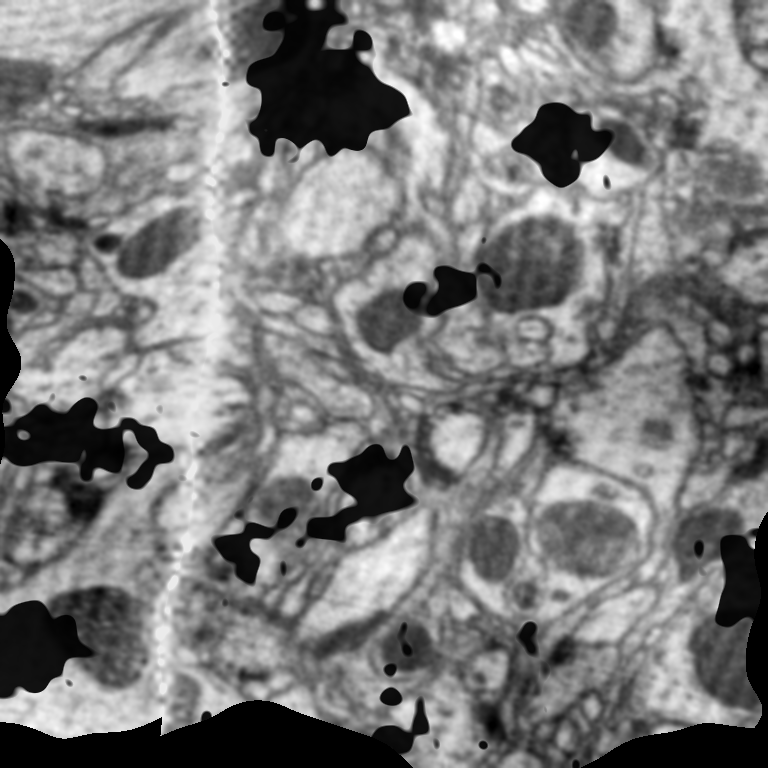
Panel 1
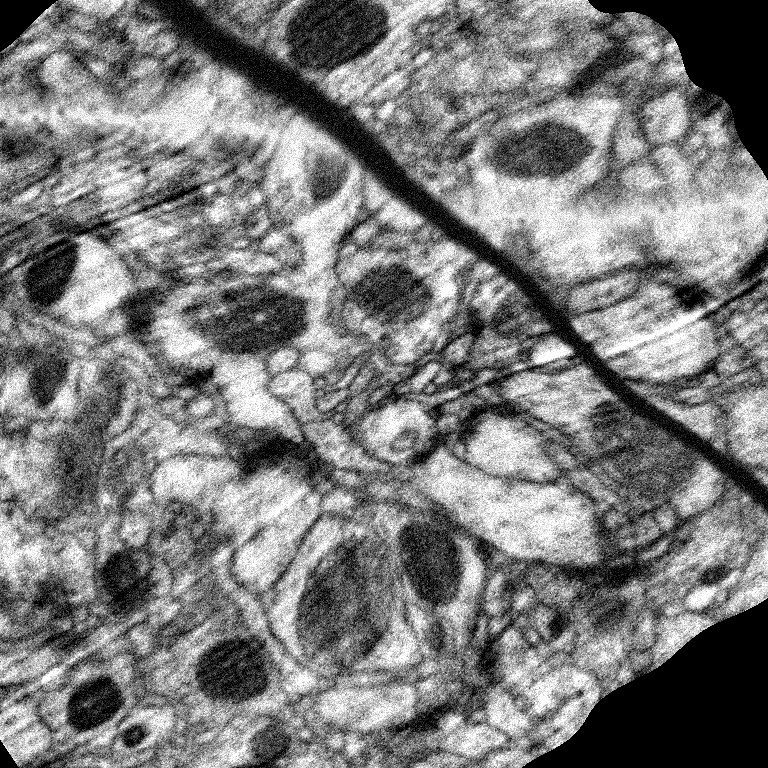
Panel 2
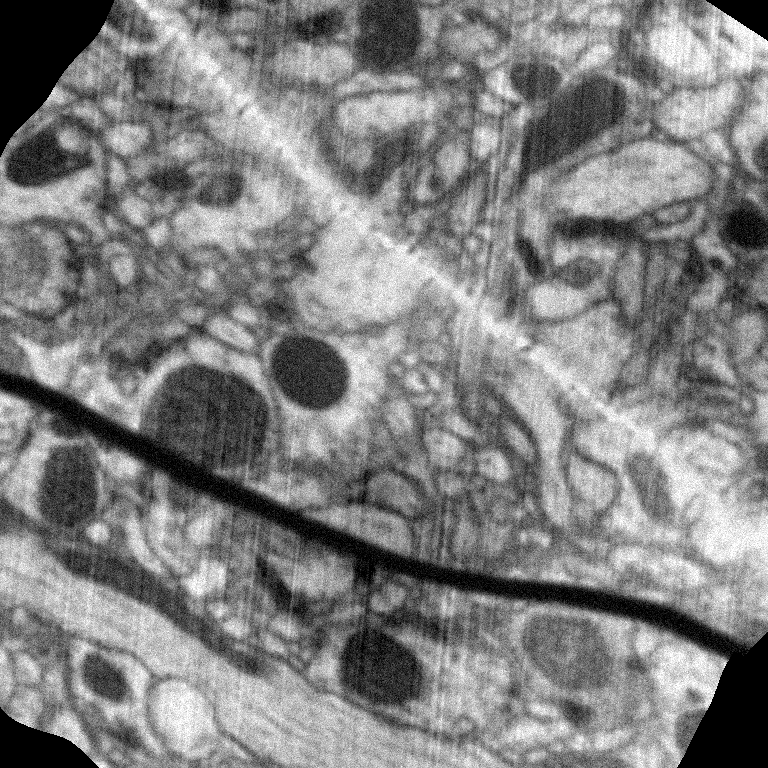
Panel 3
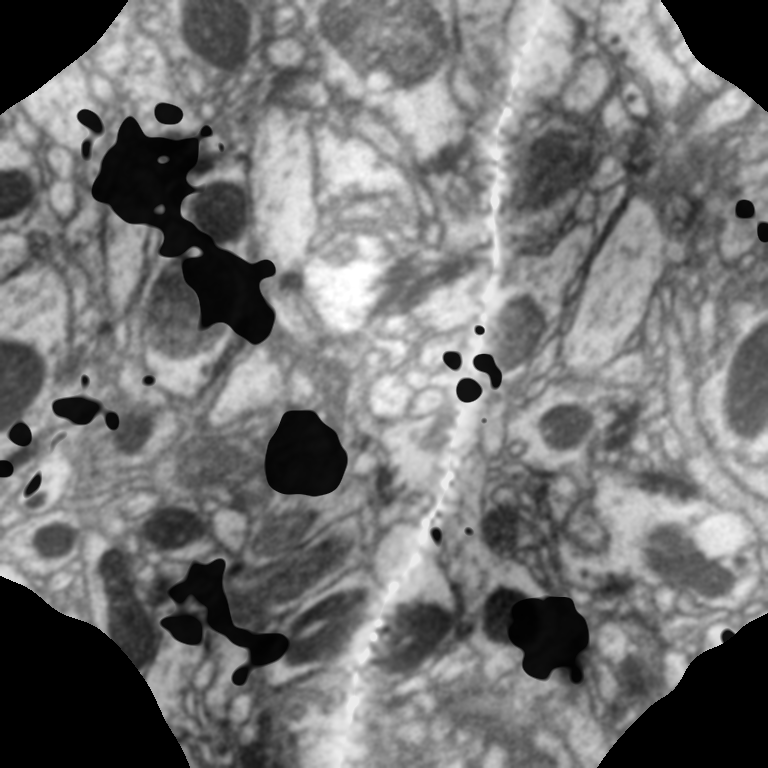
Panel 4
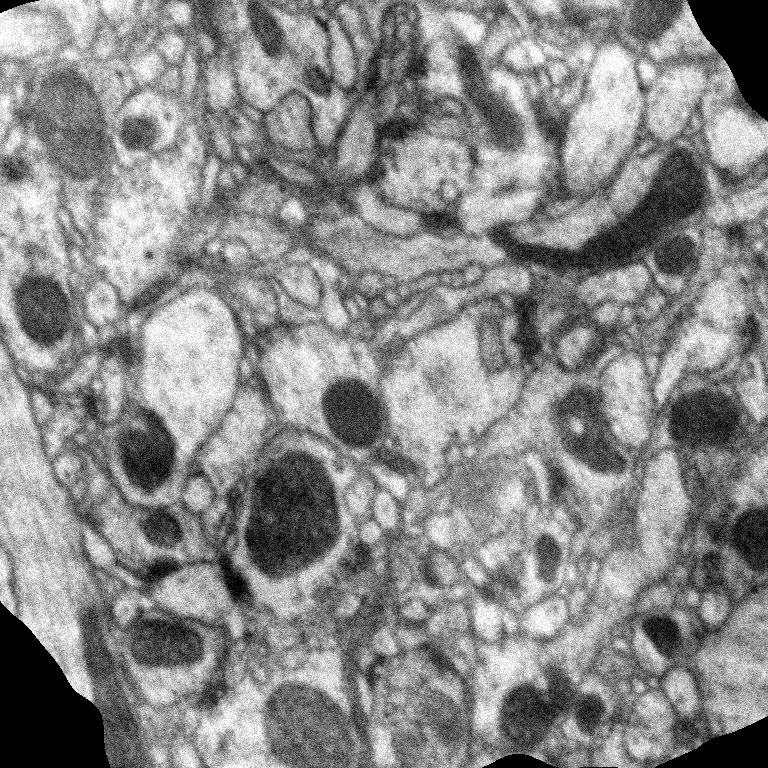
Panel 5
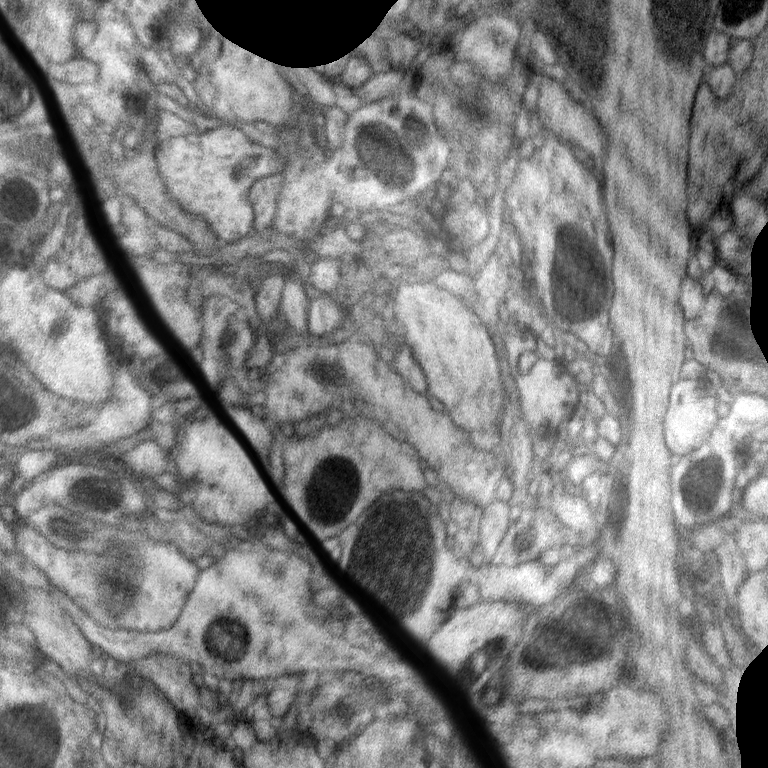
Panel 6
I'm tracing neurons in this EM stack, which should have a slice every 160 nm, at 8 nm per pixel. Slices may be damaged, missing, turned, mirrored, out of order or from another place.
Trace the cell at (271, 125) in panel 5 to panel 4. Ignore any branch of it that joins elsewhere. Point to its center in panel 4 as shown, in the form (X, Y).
(588, 86)

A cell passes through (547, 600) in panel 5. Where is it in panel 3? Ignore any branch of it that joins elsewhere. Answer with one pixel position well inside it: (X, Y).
(128, 139)

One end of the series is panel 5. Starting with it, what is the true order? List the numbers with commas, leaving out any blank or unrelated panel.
5, 3, 6, 1, 2, 4

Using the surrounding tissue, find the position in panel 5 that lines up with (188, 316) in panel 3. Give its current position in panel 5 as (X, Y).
(391, 540)

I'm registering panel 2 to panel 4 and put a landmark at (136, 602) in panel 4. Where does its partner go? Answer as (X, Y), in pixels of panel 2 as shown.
(34, 605)

